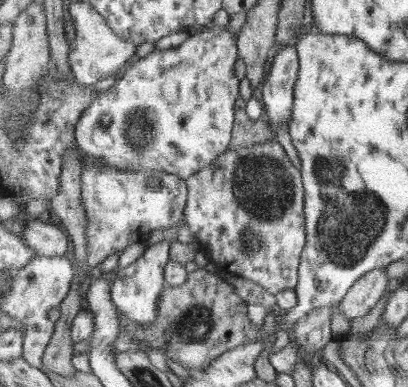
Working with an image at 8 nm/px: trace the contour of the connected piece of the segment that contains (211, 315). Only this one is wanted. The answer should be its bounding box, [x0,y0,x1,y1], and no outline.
[118,269,260,371]

